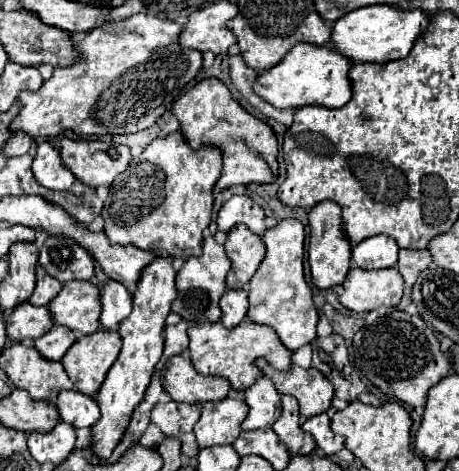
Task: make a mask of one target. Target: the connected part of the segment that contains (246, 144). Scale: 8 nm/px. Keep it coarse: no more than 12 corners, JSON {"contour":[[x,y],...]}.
{"contour":[[223,81],[173,103],[185,139],[223,151],[219,189],[273,183],[277,137]]}

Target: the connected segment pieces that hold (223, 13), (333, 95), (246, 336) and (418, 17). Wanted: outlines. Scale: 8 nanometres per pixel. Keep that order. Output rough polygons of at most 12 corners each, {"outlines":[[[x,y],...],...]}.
{"outlines":[[[237,3],[193,11],[181,47],[225,53],[235,43],[227,21]],[[297,43],[253,89],[279,109],[351,99],[353,63]],[[243,319],[189,329],[191,361],[235,391],[259,377],[255,359],[287,371],[291,355],[271,327]],[[369,5],[333,25],[351,61],[403,59],[431,15]]]}

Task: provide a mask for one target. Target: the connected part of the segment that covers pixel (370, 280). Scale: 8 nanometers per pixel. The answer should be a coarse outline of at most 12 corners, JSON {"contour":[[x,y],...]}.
{"contour":[[353,267],[339,301],[357,313],[397,307],[403,277]]}

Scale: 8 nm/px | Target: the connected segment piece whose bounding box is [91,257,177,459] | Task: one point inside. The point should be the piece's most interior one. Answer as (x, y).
(142, 332)

